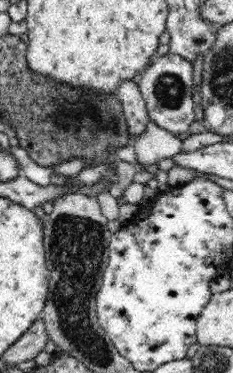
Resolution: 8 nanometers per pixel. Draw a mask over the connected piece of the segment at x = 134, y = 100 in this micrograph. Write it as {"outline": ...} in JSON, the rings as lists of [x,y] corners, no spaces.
{"outline":[[[125,79],[117,87],[116,93],[125,114],[130,137],[141,135],[147,129],[150,117],[140,87],[132,79]]]}

